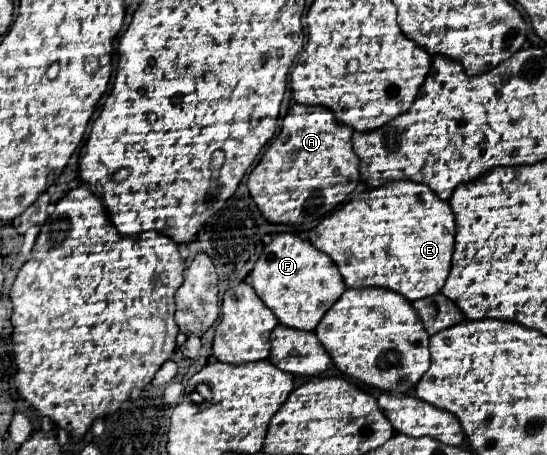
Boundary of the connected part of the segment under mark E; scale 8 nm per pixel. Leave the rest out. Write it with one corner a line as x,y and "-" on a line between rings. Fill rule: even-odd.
390,181
378,189
370,189
324,217
308,235
316,249
324,251
336,263
348,289
352,287
384,287
404,295
408,301
430,297
440,293
454,249
456,223
448,201
436,197
436,193
424,183
414,181

